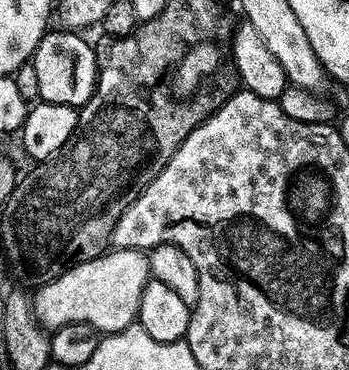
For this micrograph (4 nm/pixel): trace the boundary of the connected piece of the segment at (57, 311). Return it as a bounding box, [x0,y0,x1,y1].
[33,250,151,336]

